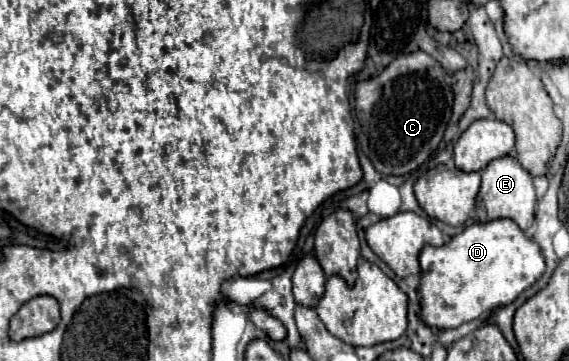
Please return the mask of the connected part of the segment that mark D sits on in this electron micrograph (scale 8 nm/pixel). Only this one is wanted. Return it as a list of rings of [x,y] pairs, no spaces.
[[[493,220],[483,224],[475,222],[467,226],[461,234],[453,236],[443,246],[425,246],[419,254],[419,264],[421,264],[421,284],[419,284],[421,306],[417,316],[423,320],[423,324],[439,330],[459,328],[461,324],[471,322],[489,310],[511,304],[545,270],[545,260],[539,246],[533,240],[529,240],[511,220]]]

